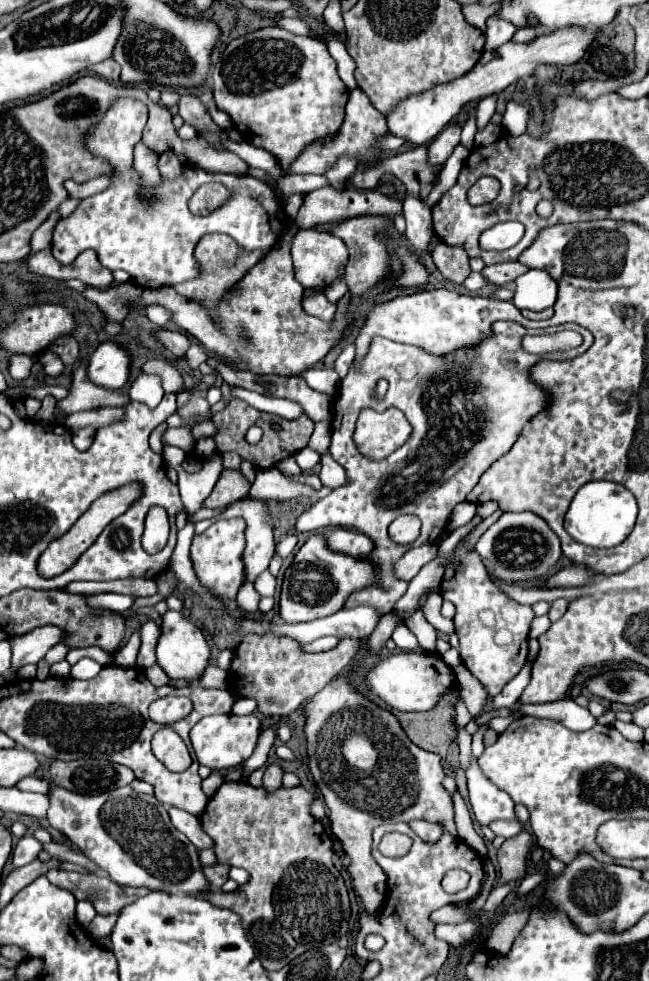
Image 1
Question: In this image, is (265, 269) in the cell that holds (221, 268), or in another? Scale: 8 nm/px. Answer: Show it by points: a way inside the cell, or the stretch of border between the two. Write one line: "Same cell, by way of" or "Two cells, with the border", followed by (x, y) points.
Two cells, with the border (214, 307), (218, 300), (222, 299), (224, 292), (235, 286), (235, 283), (243, 277), (244, 272), (252, 269), (264, 257), (265, 253)

